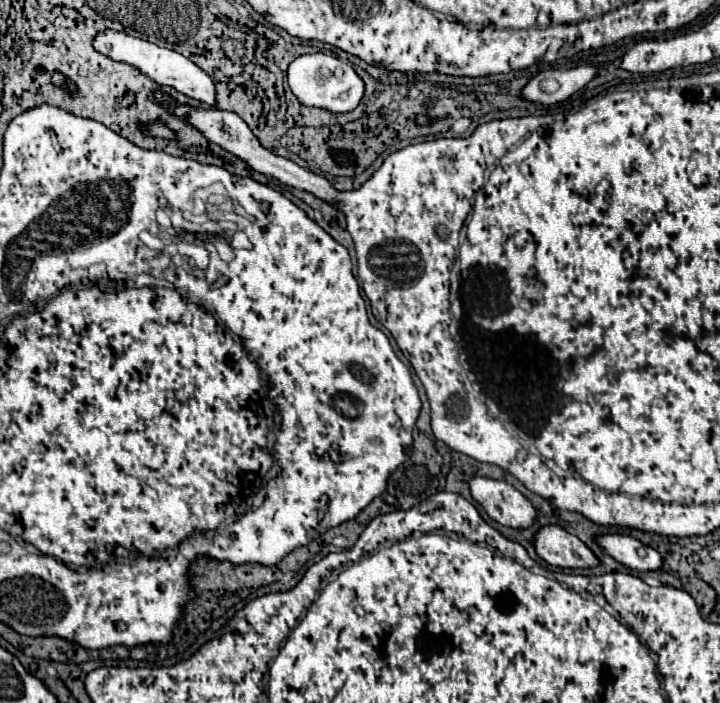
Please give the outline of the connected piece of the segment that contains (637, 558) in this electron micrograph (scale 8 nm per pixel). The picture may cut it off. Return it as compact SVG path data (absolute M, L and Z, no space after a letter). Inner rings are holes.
M598 534L596 542L608 556L638 572L658 570L662 564L662 556L654 548L644 546L640 540L626 534Z

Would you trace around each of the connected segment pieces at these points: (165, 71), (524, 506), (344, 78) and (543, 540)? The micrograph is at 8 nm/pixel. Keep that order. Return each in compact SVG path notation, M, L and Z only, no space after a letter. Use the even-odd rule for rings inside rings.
M116 30L98 32L94 36L94 40L92 40L92 46L94 46L96 52L112 58L114 62L124 62L124 64L130 64L130 66L138 68L142 74L146 74L156 84L170 86L170 88L186 94L188 98L194 98L194 100L202 102L208 108L216 106L216 88L214 88L214 82L208 78L206 72L202 72L192 60L188 60L180 52L174 52L174 50L168 50L168 48L160 48L156 44L150 44L146 40L140 40L140 38L132 38L128 34L116 32Z
M474 476L474 480L470 480L468 484L472 498L498 524L510 528L528 528L534 522L534 506L508 482Z
M322 52L298 56L288 68L288 86L304 106L324 108L330 112L352 112L364 96L364 82L354 68Z
M556 524L542 526L534 534L534 548L536 554L550 566L590 568L598 564L598 558L584 542Z

